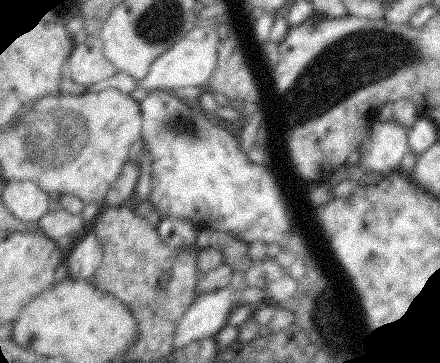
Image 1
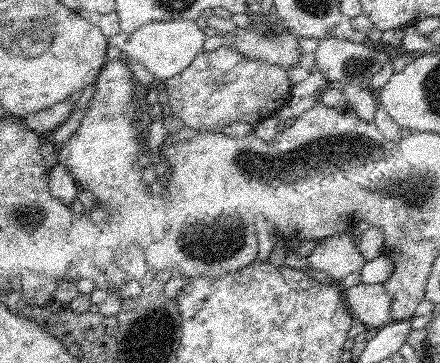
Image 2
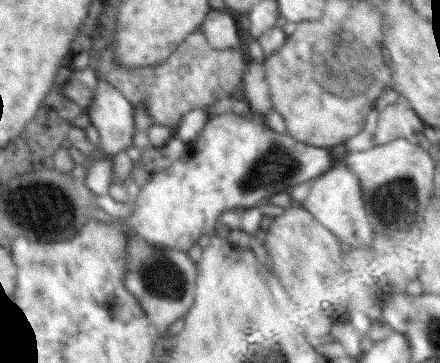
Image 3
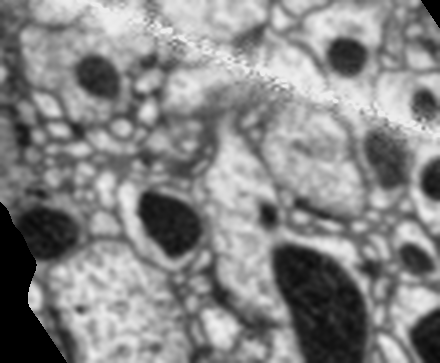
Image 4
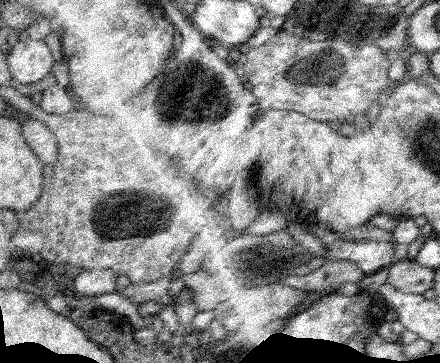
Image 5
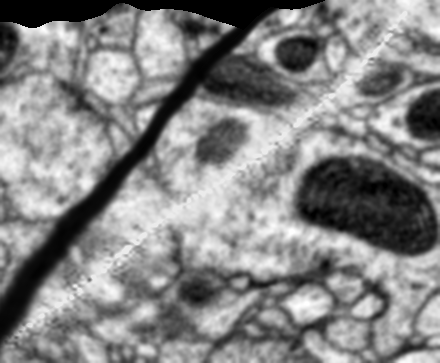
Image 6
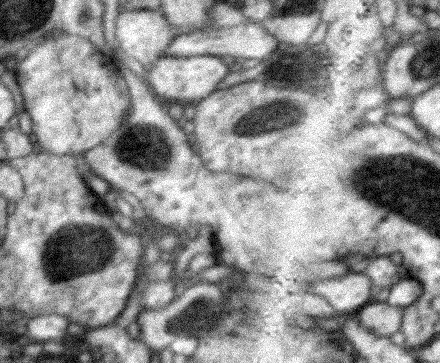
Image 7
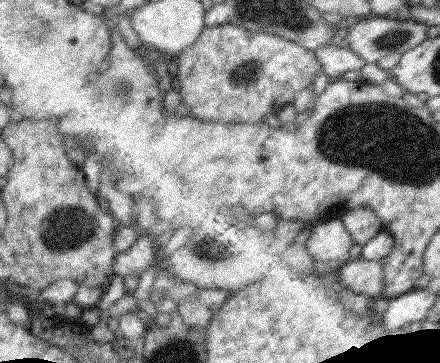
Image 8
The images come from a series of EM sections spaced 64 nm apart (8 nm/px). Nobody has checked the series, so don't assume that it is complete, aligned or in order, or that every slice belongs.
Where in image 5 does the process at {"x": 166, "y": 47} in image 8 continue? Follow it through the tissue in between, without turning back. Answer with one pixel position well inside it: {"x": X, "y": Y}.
{"x": 231, "y": 22}

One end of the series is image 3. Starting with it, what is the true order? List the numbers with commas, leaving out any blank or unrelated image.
3, 1, 2, 4, 8, 6, 7, 5

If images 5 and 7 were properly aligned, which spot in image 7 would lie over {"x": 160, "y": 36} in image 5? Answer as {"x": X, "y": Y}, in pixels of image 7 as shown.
{"x": 114, "y": 99}

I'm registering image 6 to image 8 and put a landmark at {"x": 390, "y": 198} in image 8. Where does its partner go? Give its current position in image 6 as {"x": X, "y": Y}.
{"x": 381, "y": 261}

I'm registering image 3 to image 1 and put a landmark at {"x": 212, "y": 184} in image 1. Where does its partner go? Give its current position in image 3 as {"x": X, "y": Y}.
{"x": 214, "y": 172}

